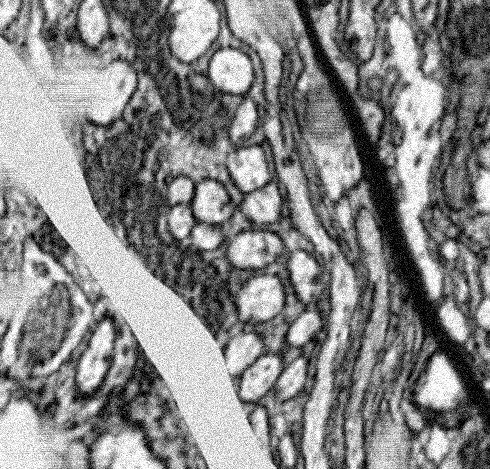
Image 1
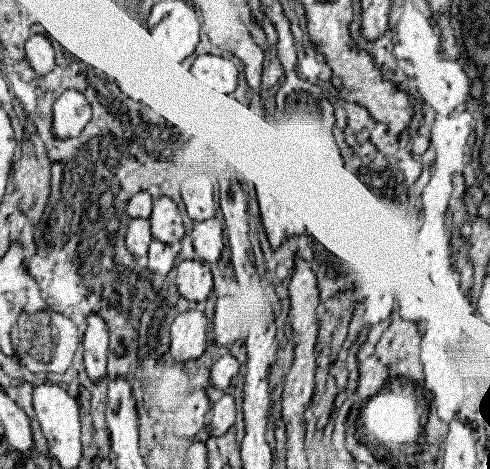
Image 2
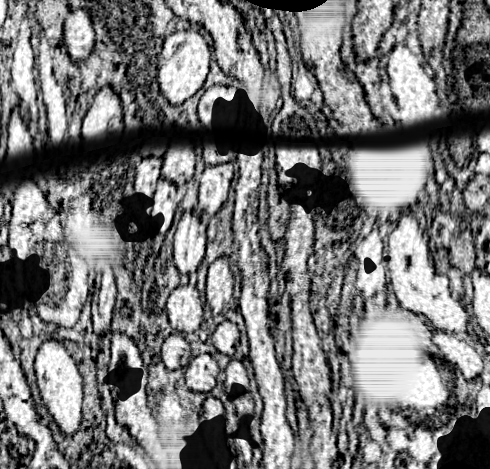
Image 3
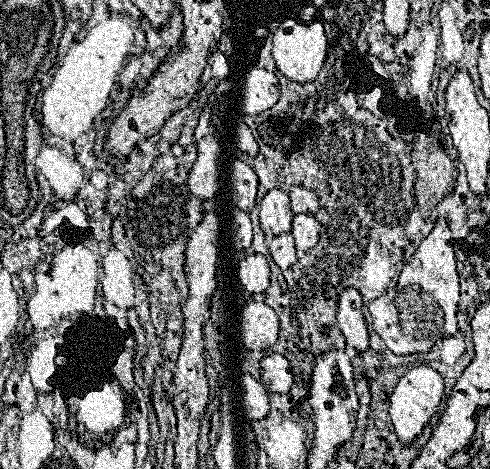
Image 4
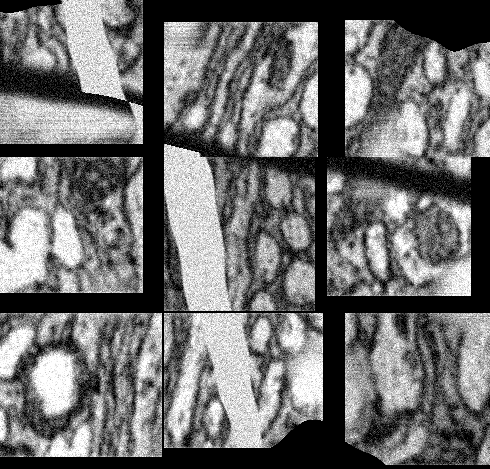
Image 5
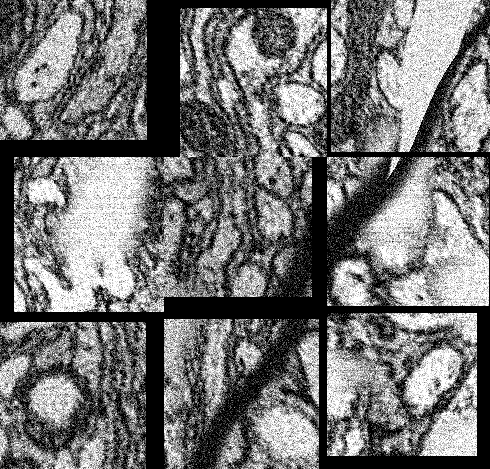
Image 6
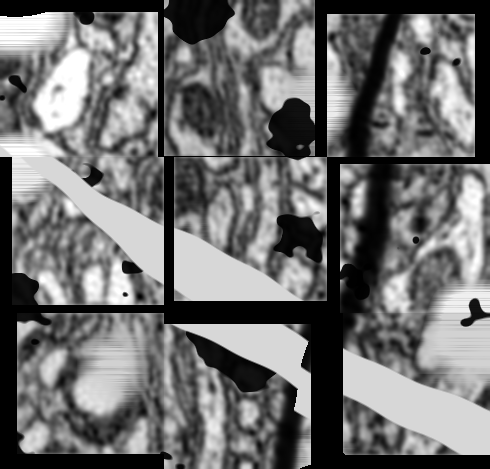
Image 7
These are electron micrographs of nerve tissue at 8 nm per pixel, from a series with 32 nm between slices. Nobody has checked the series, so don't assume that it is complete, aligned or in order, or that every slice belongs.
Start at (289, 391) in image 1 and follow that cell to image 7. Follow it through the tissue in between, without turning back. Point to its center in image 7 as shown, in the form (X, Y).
(249, 413)

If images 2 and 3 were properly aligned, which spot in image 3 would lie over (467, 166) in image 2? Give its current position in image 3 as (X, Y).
(434, 153)

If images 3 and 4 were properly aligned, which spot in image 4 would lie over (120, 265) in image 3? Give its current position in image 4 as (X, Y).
(330, 296)

